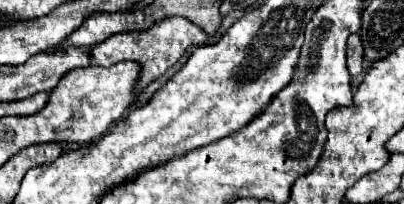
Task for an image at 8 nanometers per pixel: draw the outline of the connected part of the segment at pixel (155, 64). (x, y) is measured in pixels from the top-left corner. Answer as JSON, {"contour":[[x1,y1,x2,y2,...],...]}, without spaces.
{"contour":[[168,17,168,19,152,25,152,29,116,33,116,35,108,37,100,45,92,47,90,57,92,57,92,61,96,65,114,65,118,61,136,61,140,65,140,77,138,77,138,85,136,87,144,89,150,81,154,81,168,67,172,67,186,53,186,49,190,49,192,45,202,45,206,41,208,41,208,35,200,27,190,23,188,19,184,19,184,17]]}

